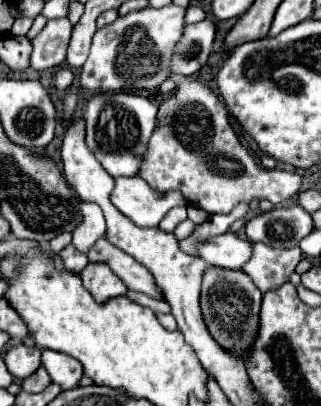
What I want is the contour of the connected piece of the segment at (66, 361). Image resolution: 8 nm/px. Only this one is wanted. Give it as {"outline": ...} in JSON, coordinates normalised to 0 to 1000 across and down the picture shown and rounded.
{"outline":[[[140,862],[128,872],[128,892],[146,906],[159,941],[184,946],[190,961],[221,961],[246,951],[259,931],[259,901],[234,882],[165,867],[165,862]]]}

